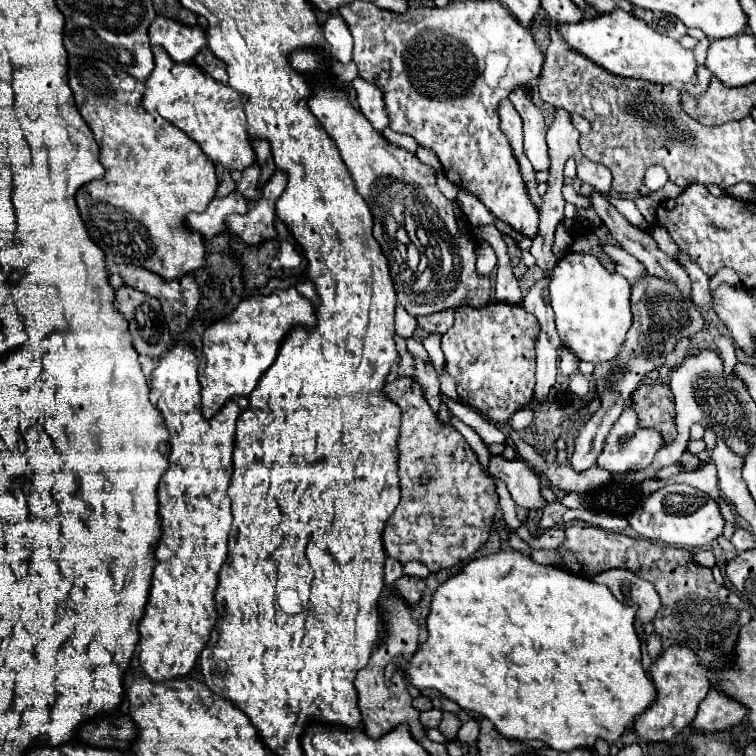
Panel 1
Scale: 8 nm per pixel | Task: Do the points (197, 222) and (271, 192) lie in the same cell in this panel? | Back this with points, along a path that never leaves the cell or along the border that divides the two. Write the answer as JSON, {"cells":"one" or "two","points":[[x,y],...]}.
{"cells":"two","points":[[226,232],[227,219],[232,214],[235,213],[246,214],[246,212],[248,212],[249,210],[249,201]]}

